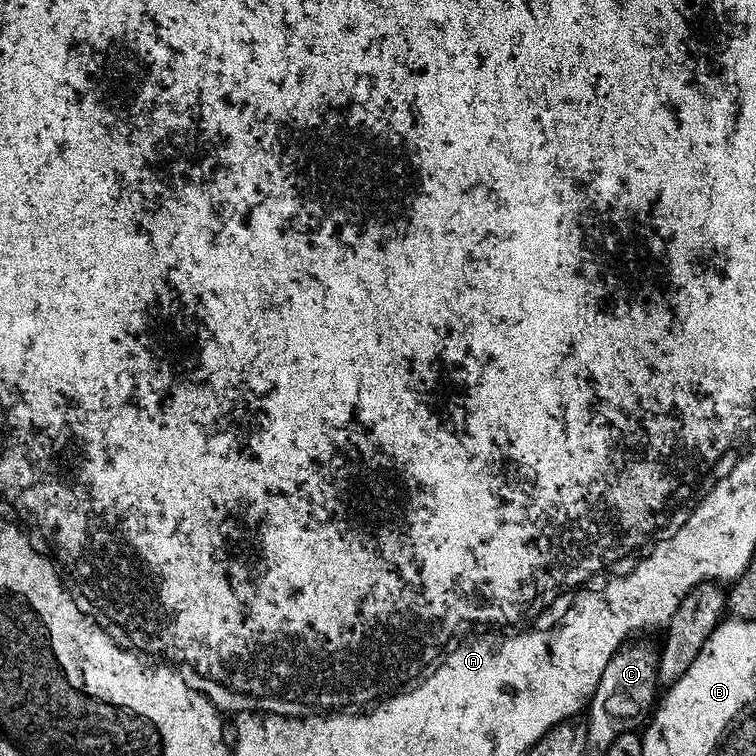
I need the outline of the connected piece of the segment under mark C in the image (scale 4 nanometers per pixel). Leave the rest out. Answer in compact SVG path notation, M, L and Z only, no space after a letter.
M644 640L638 641L637 644L632 643L626 642L612 655L610 662L606 662L606 670L602 670L602 678L594 690L592 699L586 705L589 753L603 754L610 746L610 742L618 738L618 734L636 732L649 719L654 703L657 701L657 649L651 648Z

